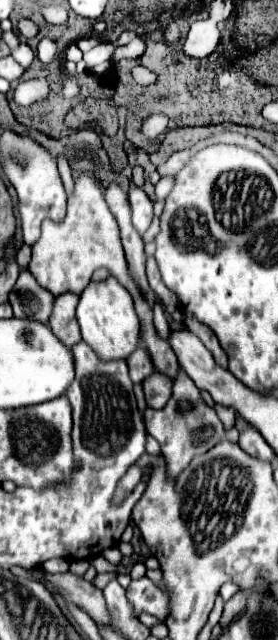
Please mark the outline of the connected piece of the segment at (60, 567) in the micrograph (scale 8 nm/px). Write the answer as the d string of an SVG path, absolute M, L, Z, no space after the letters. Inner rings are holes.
M48 559L48 561L44 561L42 569L46 573L66 573L68 571L68 561L64 561L64 559Z

